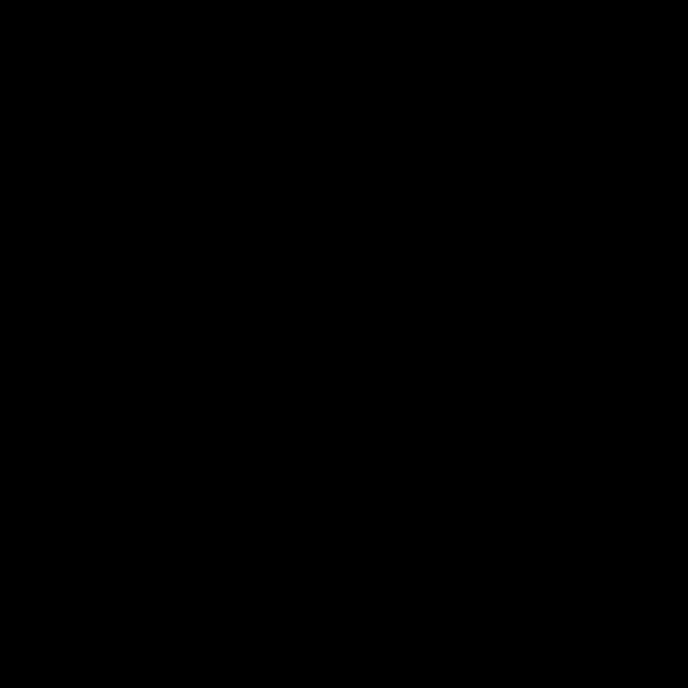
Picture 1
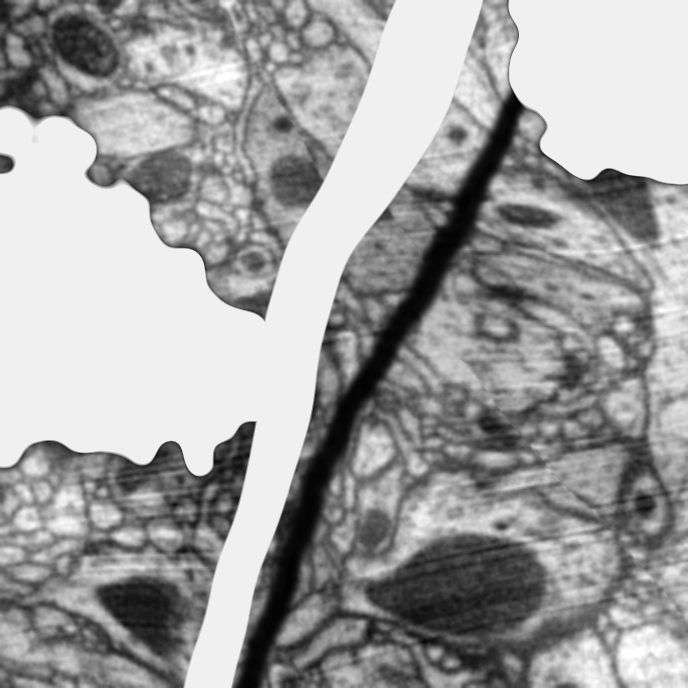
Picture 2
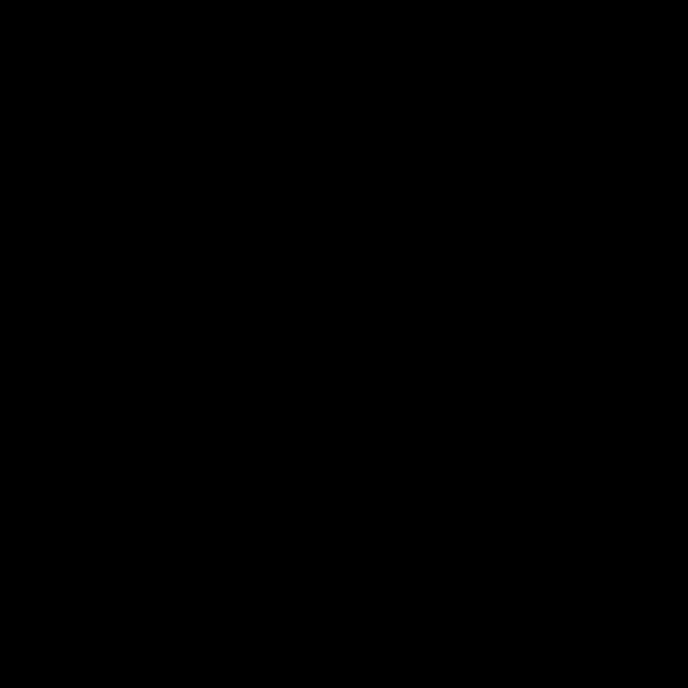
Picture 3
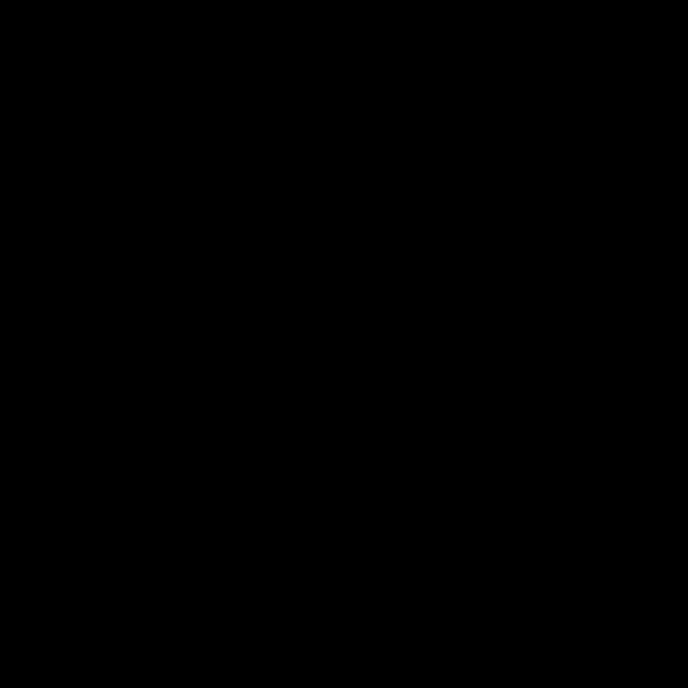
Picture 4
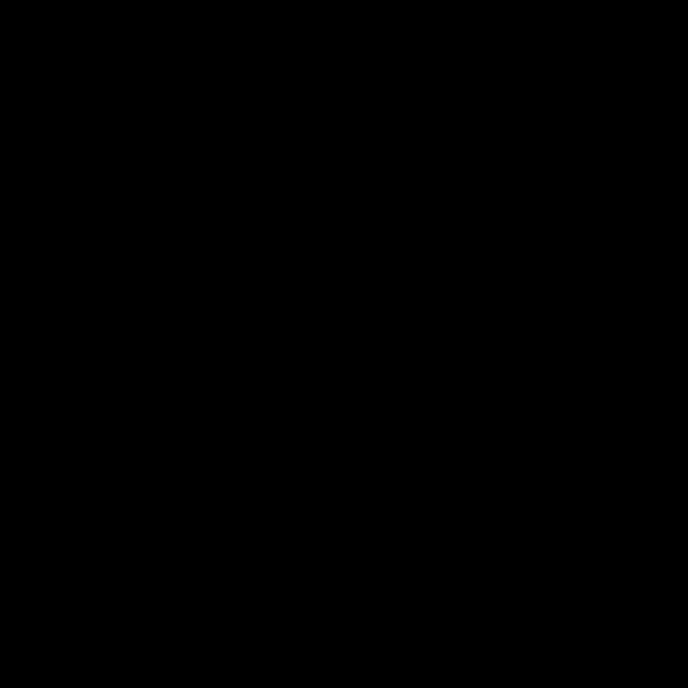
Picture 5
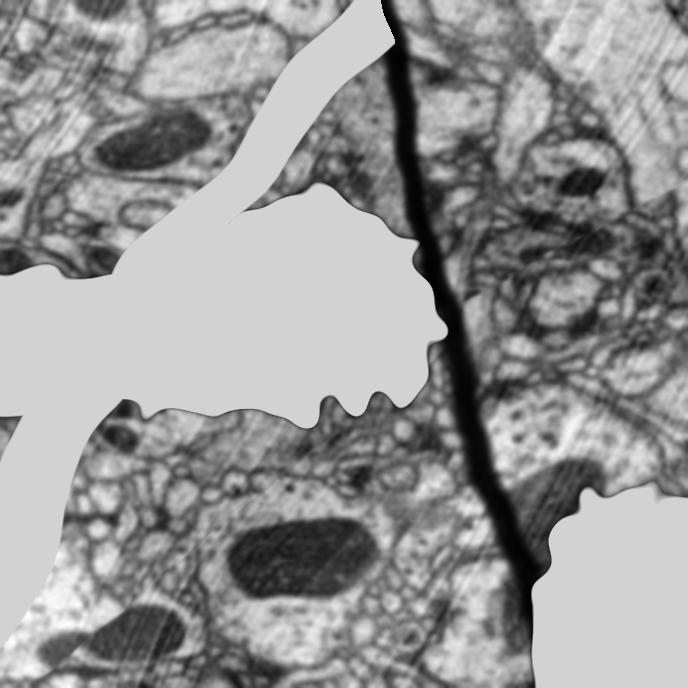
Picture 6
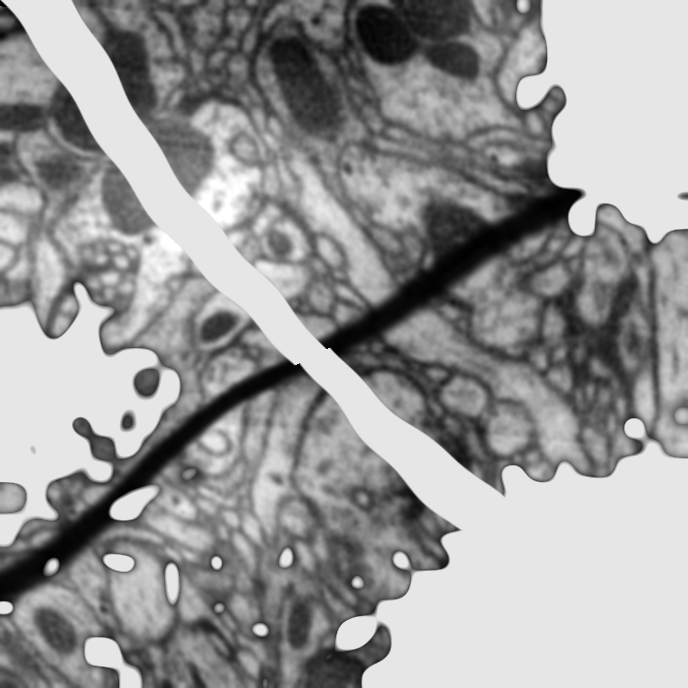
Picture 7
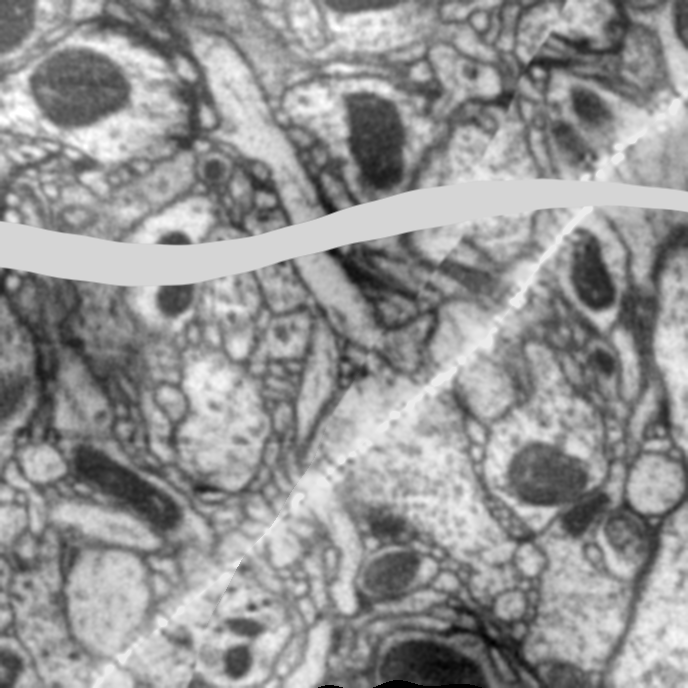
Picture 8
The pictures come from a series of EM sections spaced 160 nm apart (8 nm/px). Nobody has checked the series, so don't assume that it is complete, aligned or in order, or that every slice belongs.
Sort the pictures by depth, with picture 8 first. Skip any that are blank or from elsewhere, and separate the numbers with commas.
8, 7, 2, 6

